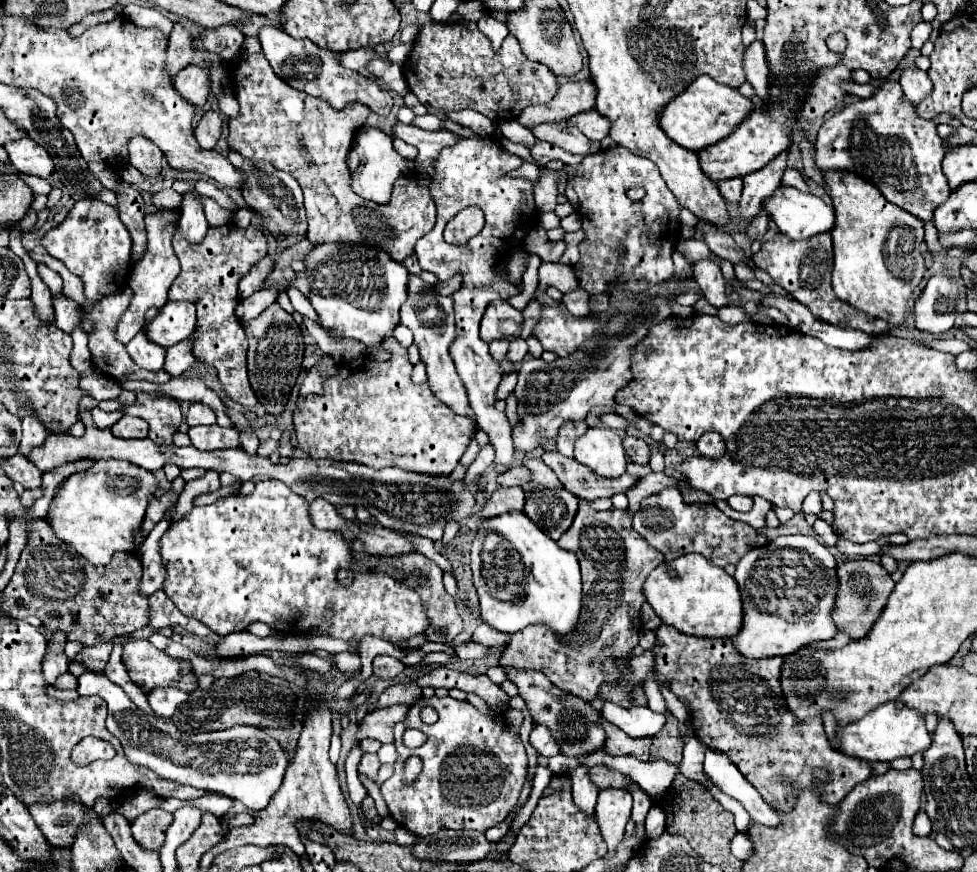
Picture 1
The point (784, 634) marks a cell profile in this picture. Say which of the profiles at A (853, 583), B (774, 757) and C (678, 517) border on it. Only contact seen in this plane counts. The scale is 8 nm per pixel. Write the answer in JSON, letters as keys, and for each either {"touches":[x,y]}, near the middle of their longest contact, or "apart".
{"A":{"touches":[834,600]},"B":{"touches":[750,657]},"C":{"touches":[752,549]}}

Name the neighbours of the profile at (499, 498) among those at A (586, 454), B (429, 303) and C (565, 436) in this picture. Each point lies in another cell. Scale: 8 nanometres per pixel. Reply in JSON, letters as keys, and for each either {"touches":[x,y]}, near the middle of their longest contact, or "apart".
{"A":"apart","B":"apart","C":"apart"}

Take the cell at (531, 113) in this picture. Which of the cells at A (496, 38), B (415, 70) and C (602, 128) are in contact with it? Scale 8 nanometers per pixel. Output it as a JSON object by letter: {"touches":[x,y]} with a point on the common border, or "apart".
{"A":"apart","B":{"touches":[538,104]},"C":{"touches":[581,112]}}

